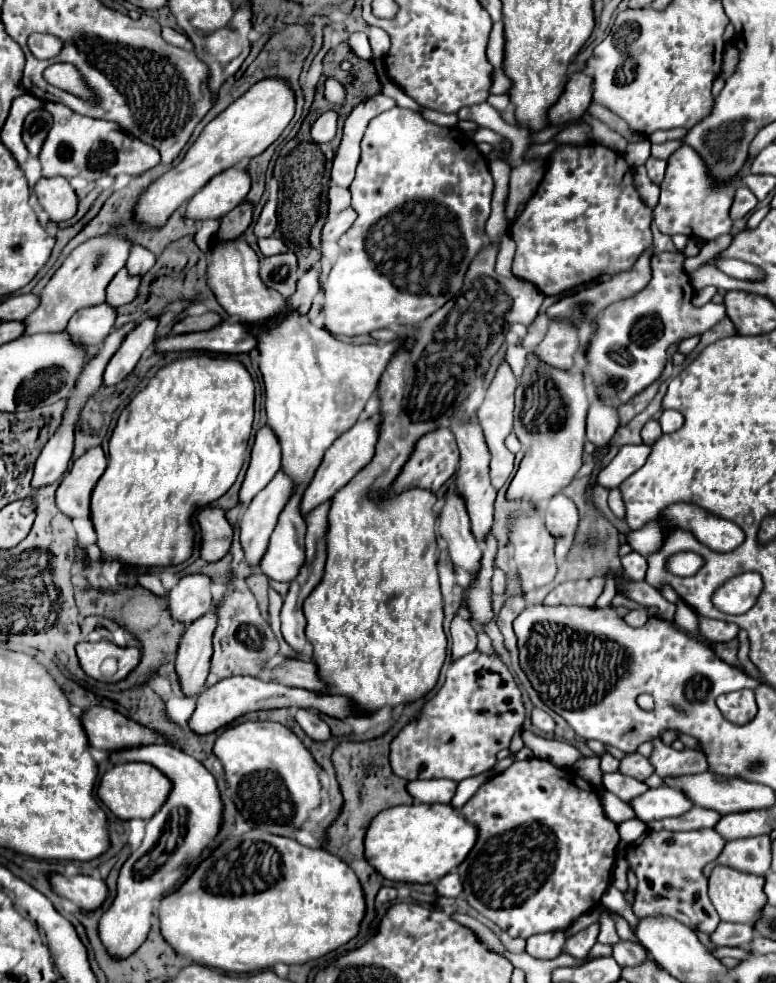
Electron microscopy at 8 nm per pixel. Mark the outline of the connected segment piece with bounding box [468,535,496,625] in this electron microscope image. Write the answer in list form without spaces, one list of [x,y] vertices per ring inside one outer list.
[[[492,535],[486,539],[486,553],[482,557],[482,569],[478,577],[472,583],[472,591],[468,595],[468,609],[470,609],[470,619],[474,625],[486,623],[492,619],[492,609],[490,609],[490,577],[492,577],[492,567],[494,567],[494,553],[496,553],[496,541]]]

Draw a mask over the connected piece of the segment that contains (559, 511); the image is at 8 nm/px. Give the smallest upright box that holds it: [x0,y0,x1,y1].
[546,493,580,559]

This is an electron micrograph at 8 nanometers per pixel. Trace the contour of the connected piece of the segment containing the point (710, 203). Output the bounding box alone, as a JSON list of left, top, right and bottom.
[654,145,742,239]

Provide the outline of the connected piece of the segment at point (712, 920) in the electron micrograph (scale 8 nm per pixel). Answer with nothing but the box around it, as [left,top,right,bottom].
[626,829,726,935]

